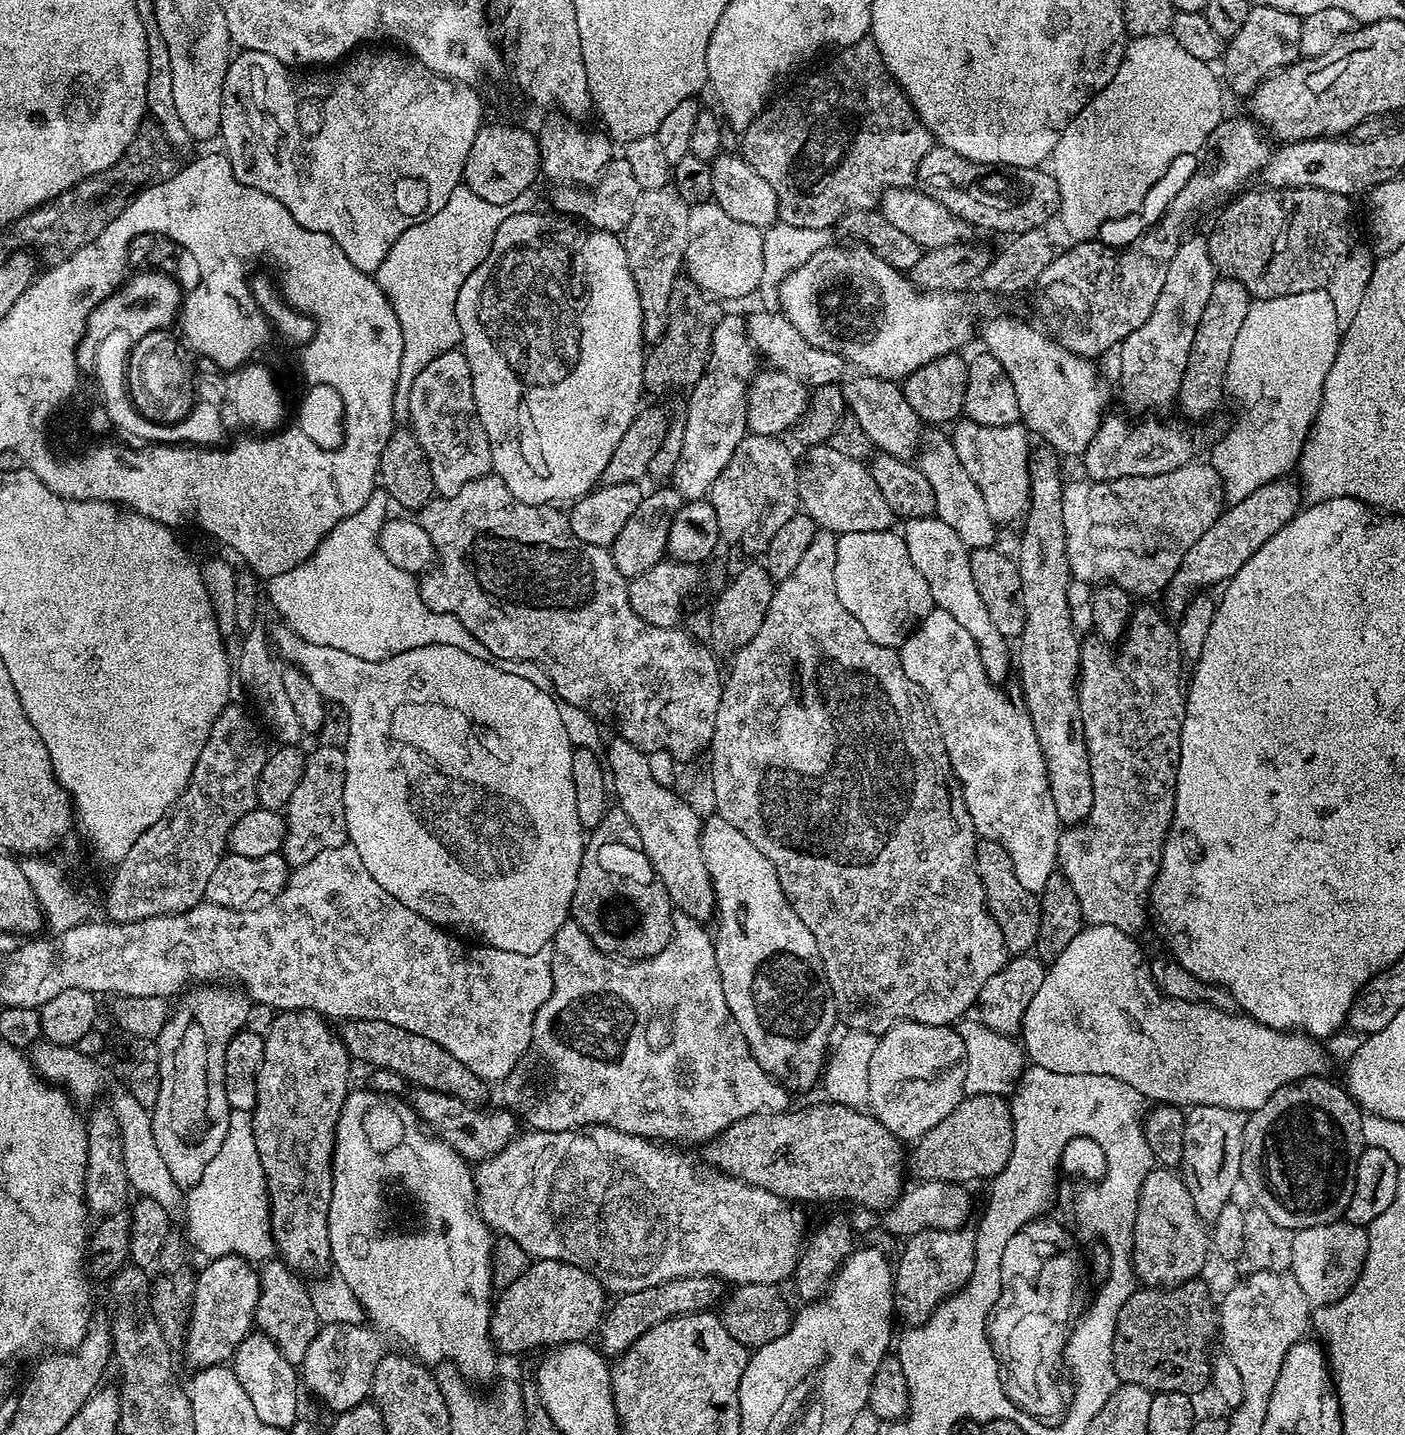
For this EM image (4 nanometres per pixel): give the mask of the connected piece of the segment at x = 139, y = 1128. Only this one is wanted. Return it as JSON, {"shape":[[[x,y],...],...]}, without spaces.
{"shape":[[[129,1094],[114,1097],[110,1101],[110,1107],[116,1114],[116,1125],[120,1127],[120,1150],[129,1189],[137,1197],[158,1202],[158,1206],[162,1206],[162,1210],[166,1210],[169,1214],[176,1214],[179,1208],[181,1211],[182,1189],[172,1180],[165,1160],[158,1154],[157,1143],[154,1142],[154,1130],[151,1128],[151,1111],[140,1105],[137,1099]]]}

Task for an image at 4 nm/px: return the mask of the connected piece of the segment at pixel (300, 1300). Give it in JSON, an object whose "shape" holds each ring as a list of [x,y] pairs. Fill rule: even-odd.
{"shape":[[[279,1259],[267,1261],[259,1273],[260,1294],[255,1307],[255,1327],[271,1338],[288,1362],[303,1365],[310,1343],[320,1334],[320,1321],[314,1310],[311,1291],[302,1284],[301,1277]]]}

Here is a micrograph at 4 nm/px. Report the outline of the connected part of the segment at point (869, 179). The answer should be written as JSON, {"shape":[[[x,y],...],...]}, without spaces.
{"shape":[[[872,39],[854,42],[833,56],[836,57],[809,80],[785,96],[777,95],[739,137],[745,162],[770,182],[778,198],[778,220],[812,234],[819,233],[819,228],[839,225],[841,218],[854,210],[876,208],[887,188],[915,185],[918,166],[934,146],[931,132],[886,70]]]}

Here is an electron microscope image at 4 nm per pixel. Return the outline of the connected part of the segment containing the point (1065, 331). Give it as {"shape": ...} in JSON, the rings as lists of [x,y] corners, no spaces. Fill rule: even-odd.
{"shape":[[[1247,115],[1230,116],[1221,119],[1217,123],[1221,124],[1209,131],[1208,142],[1202,152],[1204,161],[1189,174],[1188,181],[1165,206],[1160,221],[1153,228],[1134,237],[1125,248],[1099,244],[1101,241],[1096,238],[1073,243],[1073,248],[1057,251],[1050,266],[1042,270],[1038,281],[1040,308],[1044,312],[1056,312],[1054,339],[1066,350],[1097,358],[1112,347],[1113,351],[1128,334],[1142,326],[1153,313],[1169,273],[1170,262],[1189,231],[1188,223],[1215,200],[1231,197],[1243,180],[1263,169],[1274,151],[1273,145],[1268,145],[1265,129]]]}

